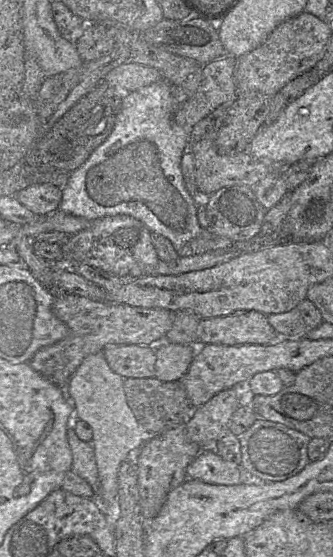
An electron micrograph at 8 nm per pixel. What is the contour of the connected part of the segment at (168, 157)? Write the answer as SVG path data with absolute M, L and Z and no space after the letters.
M164 80L123 96L110 135L79 168L70 172L68 183L62 188L58 210L88 220L116 215L131 216L142 222L152 233L167 238L177 252L189 241L207 232L199 224L197 204L186 188L181 170L181 158L188 148L189 129L175 123L173 115L177 106L174 87Z

